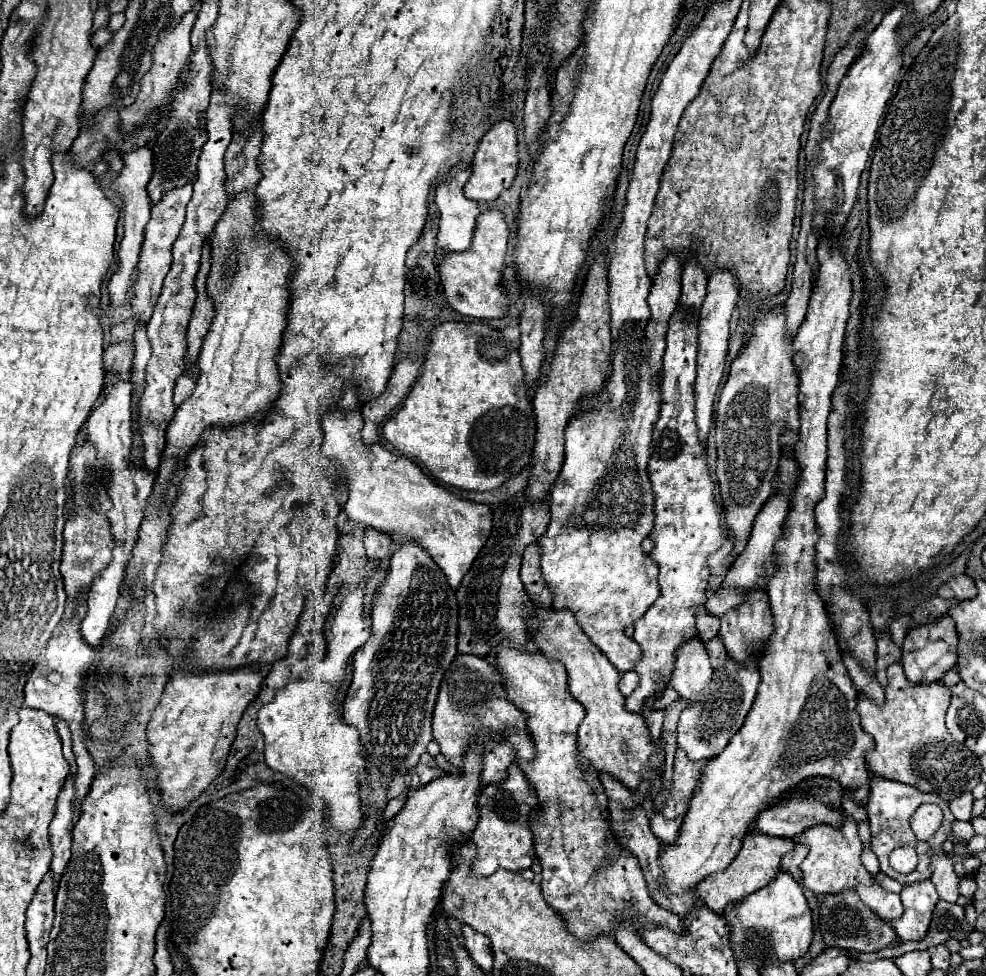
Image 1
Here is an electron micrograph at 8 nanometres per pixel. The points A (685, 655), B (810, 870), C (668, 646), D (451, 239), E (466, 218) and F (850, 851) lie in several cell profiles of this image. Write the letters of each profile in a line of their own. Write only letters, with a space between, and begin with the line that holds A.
A
B F
C
D E

